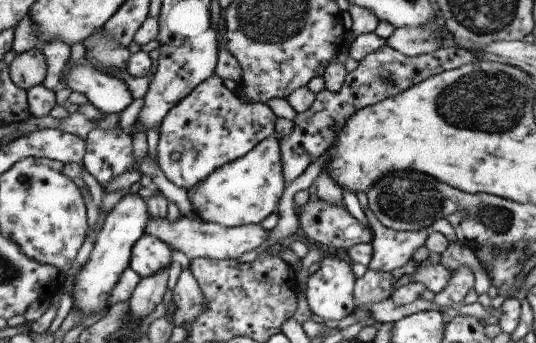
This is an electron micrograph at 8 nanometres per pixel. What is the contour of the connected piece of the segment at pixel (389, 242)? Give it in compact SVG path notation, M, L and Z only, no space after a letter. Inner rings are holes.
M362 209L372 230L372 255L366 268L372 271L389 273L393 268L403 266L411 259L416 248L423 245L429 231L396 231L383 226L371 214L371 210Z

